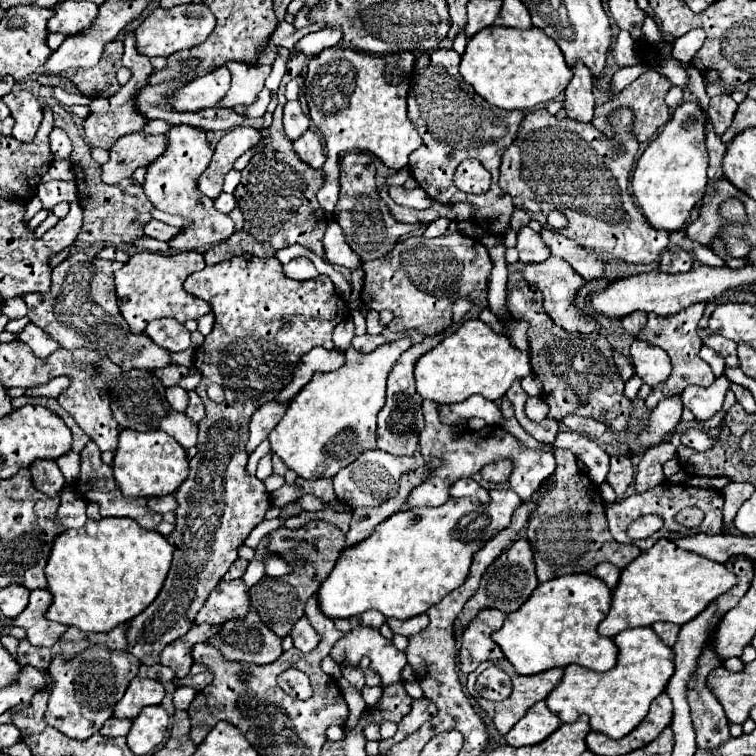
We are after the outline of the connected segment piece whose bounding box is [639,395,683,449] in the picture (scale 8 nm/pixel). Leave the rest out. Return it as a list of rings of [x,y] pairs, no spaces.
[[[669,395],[663,397],[657,407],[651,411],[649,417],[649,425],[647,429],[639,435],[639,441],[645,449],[653,447],[655,443],[659,443],[663,439],[665,433],[669,433],[671,429],[675,429],[675,425],[681,419],[681,395]]]

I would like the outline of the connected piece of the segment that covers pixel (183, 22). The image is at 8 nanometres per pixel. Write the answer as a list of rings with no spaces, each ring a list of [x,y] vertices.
[[[187,3],[187,5],[177,5],[171,9],[163,9],[157,7],[137,29],[135,29],[135,37],[137,37],[137,49],[139,53],[147,55],[147,57],[169,57],[175,51],[181,49],[191,49],[199,43],[203,43],[211,31],[215,27],[215,17],[213,13],[207,9],[205,3]]]

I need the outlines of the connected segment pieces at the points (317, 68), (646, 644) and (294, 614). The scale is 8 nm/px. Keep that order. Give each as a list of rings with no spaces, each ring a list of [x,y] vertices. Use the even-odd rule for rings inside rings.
[[[329,47],[309,61],[305,77],[305,99],[309,117],[323,135],[327,161],[323,165],[325,185],[317,199],[325,211],[333,211],[339,195],[335,185],[335,163],[343,153],[373,153],[387,167],[407,167],[409,155],[423,145],[413,123],[407,119],[407,91],[413,69],[413,53],[397,51],[385,57],[365,57],[345,47]],[[347,103],[347,107],[345,107]]]
[[[651,627],[625,629],[615,635],[617,641],[617,665],[605,673],[595,673],[579,665],[565,667],[565,675],[553,689],[545,703],[563,721],[573,723],[579,715],[589,715],[589,725],[597,733],[605,733],[611,739],[621,739],[631,733],[647,715],[651,701],[665,691],[669,677],[673,675],[673,653],[659,641]]]
[[[323,519],[309,521],[307,525],[303,525],[299,529],[279,527],[279,529],[271,531],[267,535],[267,551],[271,555],[277,555],[281,559],[285,559],[285,557],[291,557],[291,559],[303,557],[305,559],[305,565],[301,565],[301,567],[289,563],[291,571],[283,577],[263,577],[249,591],[253,609],[261,615],[261,619],[279,637],[289,635],[289,629],[293,627],[293,621],[297,621],[297,617],[301,617],[305,613],[307,599],[317,593],[321,581],[329,575],[329,569],[333,569],[341,549],[345,547],[345,539],[347,539],[347,533],[343,533],[341,529],[337,529],[337,525],[333,525],[329,521],[323,521]]]

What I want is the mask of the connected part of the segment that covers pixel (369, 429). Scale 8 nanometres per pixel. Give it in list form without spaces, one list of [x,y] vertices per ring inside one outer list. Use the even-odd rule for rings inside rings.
[[[401,337],[391,343],[377,347],[373,353],[357,353],[353,346],[345,351],[345,365],[331,373],[315,373],[311,381],[295,395],[289,403],[289,409],[281,423],[269,433],[271,449],[277,453],[283,463],[299,473],[303,479],[319,479],[319,477],[335,477],[339,469],[351,465],[363,451],[375,449],[375,429],[377,429],[377,413],[385,405],[385,383],[391,373],[395,361],[403,351],[411,347],[411,337]]]

